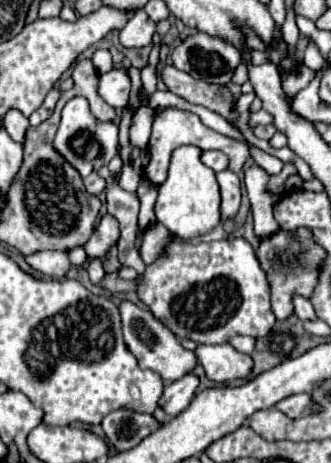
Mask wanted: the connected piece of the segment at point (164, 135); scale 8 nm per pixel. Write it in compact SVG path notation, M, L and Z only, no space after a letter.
M163 109L161 113L155 115L155 121L153 121L153 133L151 133L151 139L149 139L149 151L151 151L151 161L145 169L145 177L153 183L153 185L161 185L167 177L167 171L169 171L169 161L171 161L171 153L173 149L181 147L181 145L195 145L203 151L207 149L217 149L217 151L223 151L227 157L229 157L229 169L239 173L243 169L243 165L247 163L247 159L251 157L249 153L249 145L243 143L243 141L237 141L237 139L231 139L227 135L221 135L209 127L205 127L201 123L201 119L191 113L191 111L183 111L183 109Z

